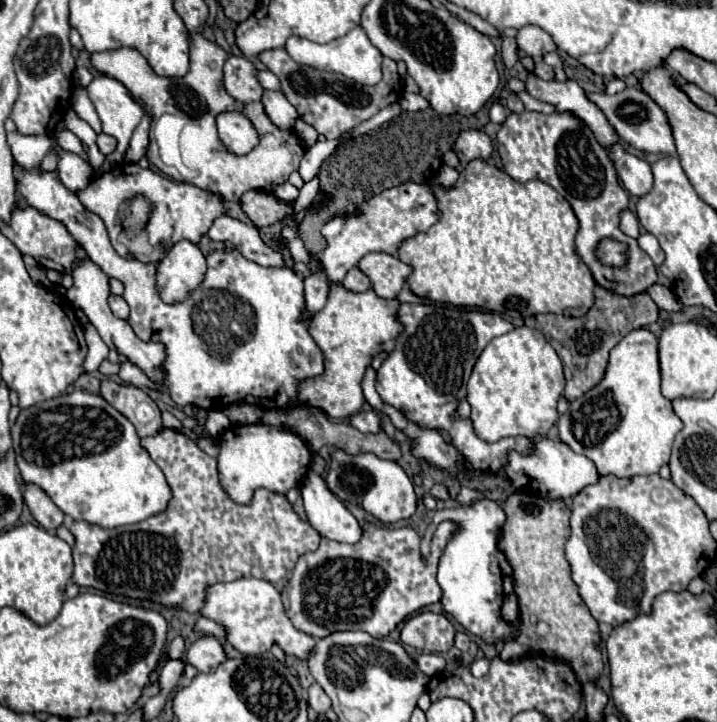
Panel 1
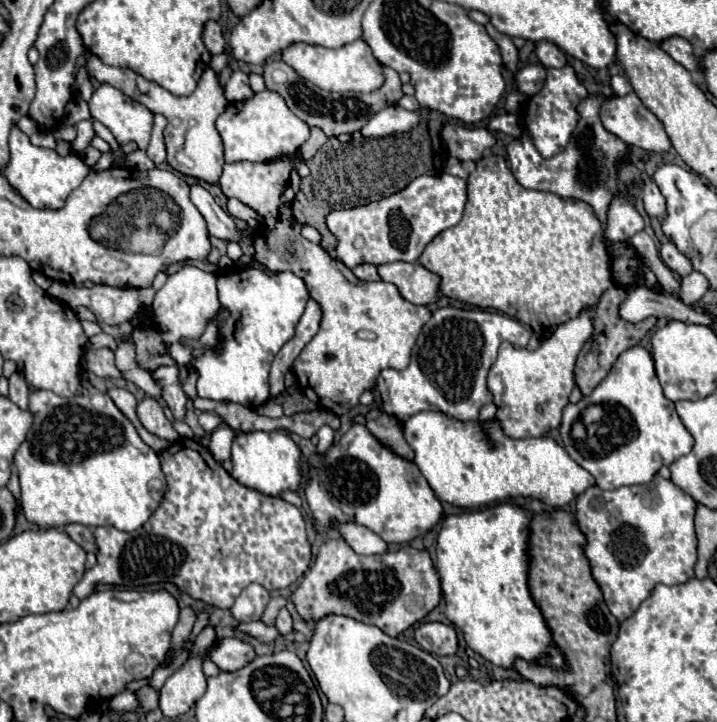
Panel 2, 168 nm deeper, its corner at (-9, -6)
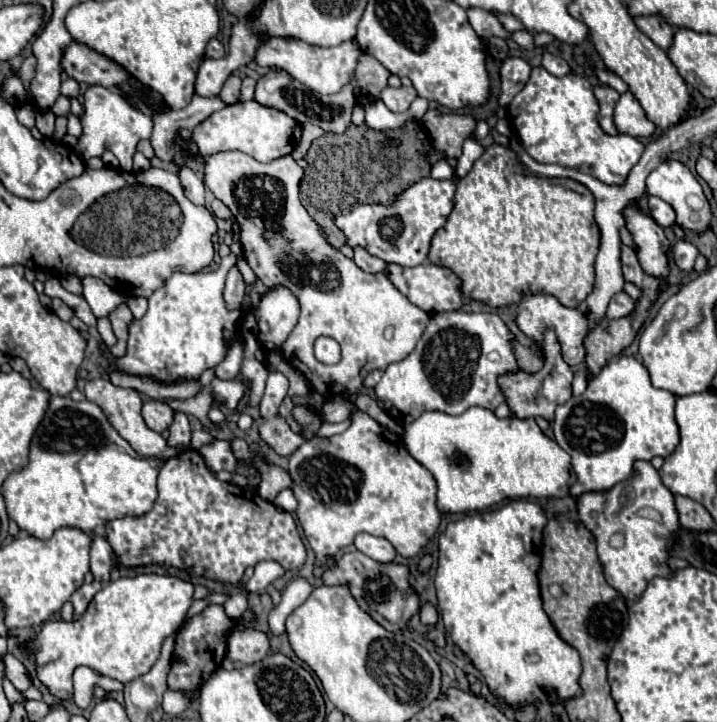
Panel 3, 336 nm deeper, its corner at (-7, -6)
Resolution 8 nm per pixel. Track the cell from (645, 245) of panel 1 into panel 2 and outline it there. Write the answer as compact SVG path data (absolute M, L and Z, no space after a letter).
M668 241L668 243L662 245L660 257L662 257L662 261L664 261L674 273L678 273L680 277L686 277L688 273L692 273L692 261L690 261L672 241Z

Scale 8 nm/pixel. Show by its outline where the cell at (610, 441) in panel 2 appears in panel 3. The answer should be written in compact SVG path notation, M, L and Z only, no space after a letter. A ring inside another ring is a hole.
M620 355L588 383L584 395L572 397L560 405L552 429L556 443L572 457L572 467L578 477L570 489L572 497L586 491L608 491L616 483L636 475L636 461L672 455L680 443L674 401L676 397L670 391L652 387L650 375L638 359ZM592 407L604 409L606 415L590 415ZM576 409L582 409L582 415L576 415Z

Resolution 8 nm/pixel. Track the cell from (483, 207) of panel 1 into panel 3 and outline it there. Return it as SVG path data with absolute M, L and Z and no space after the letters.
M490 145L480 159L474 161L474 167L470 169L470 173L458 181L458 189L456 189L456 197L454 197L454 211L448 219L448 223L436 231L436 235L432 237L432 245L430 245L430 253L428 259L434 265L442 265L448 267L460 281L462 281L462 295L478 301L478 303L486 303L490 307L508 307L508 305L518 305L526 295L552 295L556 297L564 307L580 307L582 301L586 299L586 295L592 291L594 287L594 257L598 253L600 247L600 231L598 225L594 221L594 197L592 193L586 189L586 195L580 195L572 189L566 189L562 185L558 185L554 179L546 179L546 177L534 177L534 175L526 175L518 163L518 157L514 155L514 151L510 151L508 147L502 145Z

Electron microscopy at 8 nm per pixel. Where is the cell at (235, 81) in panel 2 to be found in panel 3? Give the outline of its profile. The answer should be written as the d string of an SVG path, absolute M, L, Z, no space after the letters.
M230 75L218 97L224 103L236 103L240 99L240 77L238 75Z

